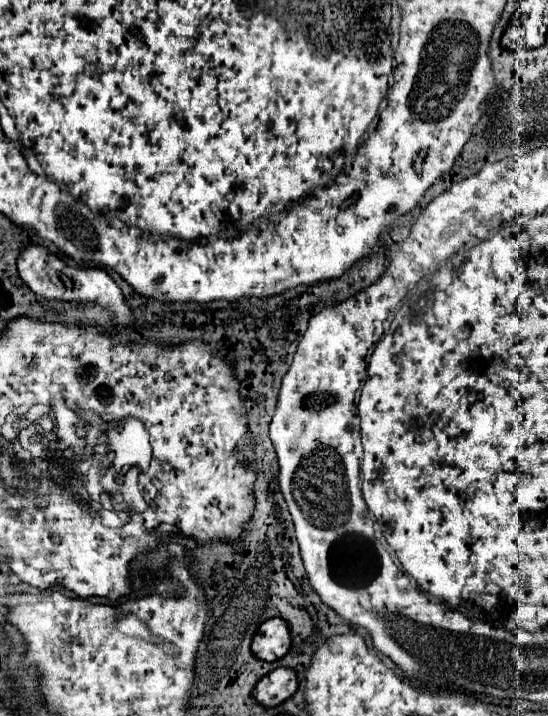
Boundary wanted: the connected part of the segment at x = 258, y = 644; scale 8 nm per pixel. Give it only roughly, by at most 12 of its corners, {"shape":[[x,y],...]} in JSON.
{"shape":[[263,622],[251,650],[267,662],[283,658],[291,648],[287,622]]}

